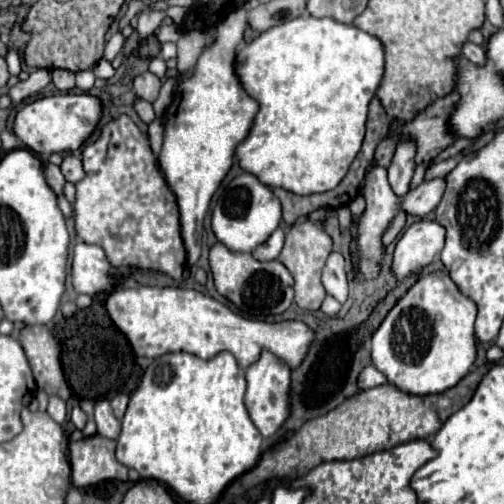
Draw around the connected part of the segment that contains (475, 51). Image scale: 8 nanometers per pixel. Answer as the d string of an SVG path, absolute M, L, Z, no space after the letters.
M466 42L462 52L464 52L464 56L466 56L472 64L476 64L476 66L484 66L484 64L486 64L486 50L484 50L482 46L476 46L476 44L472 44L472 42Z

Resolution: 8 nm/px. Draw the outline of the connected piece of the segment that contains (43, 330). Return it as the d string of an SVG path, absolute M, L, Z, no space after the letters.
M24 326L20 332L20 344L28 356L34 380L40 390L48 396L60 396L62 400L70 398L70 388L64 380L58 344L46 326Z

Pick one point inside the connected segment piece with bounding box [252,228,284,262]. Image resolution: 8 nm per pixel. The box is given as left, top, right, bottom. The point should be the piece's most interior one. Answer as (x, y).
(271, 248)

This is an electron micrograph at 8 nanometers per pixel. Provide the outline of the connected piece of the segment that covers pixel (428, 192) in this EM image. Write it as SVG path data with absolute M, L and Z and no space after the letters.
M432 178L424 180L416 188L412 188L404 198L402 198L402 208L412 214L412 216L428 216L442 200L442 194L446 190L446 180L444 178Z

